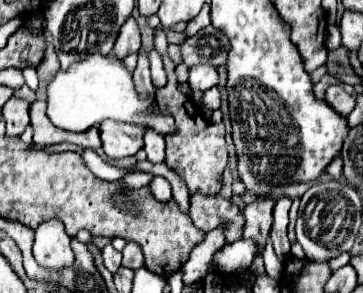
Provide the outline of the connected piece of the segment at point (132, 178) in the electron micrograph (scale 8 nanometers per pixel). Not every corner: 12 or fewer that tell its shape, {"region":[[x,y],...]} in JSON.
{"region":[[129,171],[121,177],[125,187],[139,189],[153,179],[145,171]]}

